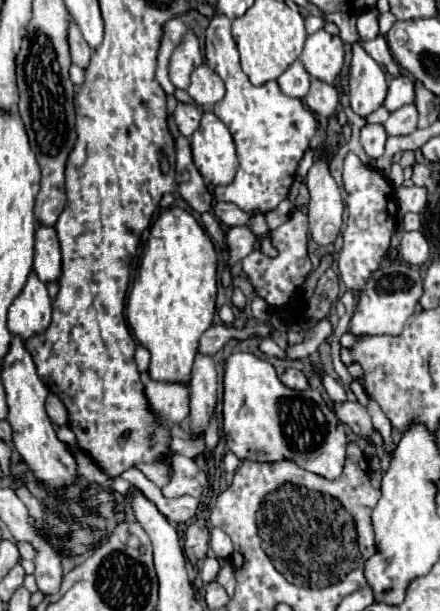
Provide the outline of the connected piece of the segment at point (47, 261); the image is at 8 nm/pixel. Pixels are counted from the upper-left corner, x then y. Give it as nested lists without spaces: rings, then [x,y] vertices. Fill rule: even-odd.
[[[38,226],[36,244],[34,244],[34,272],[38,278],[48,282],[58,282],[62,276],[62,254],[56,230],[50,226]]]

